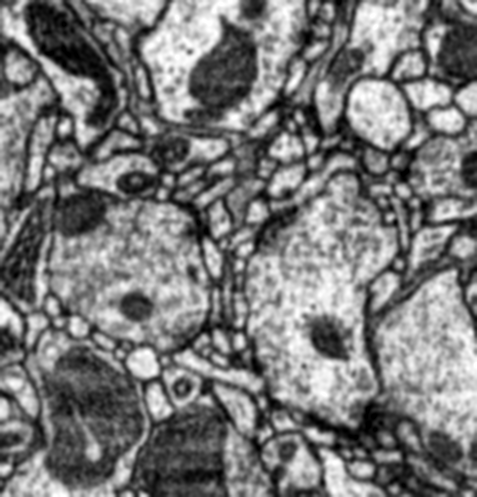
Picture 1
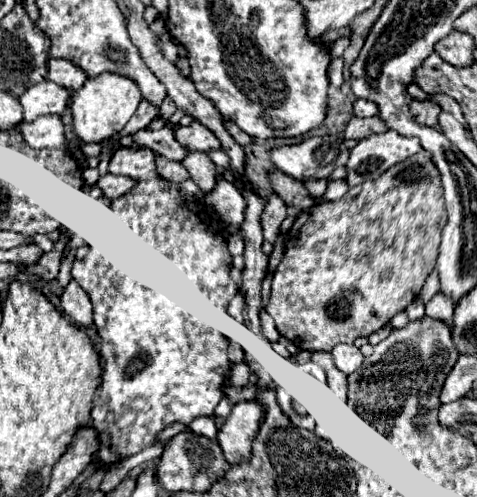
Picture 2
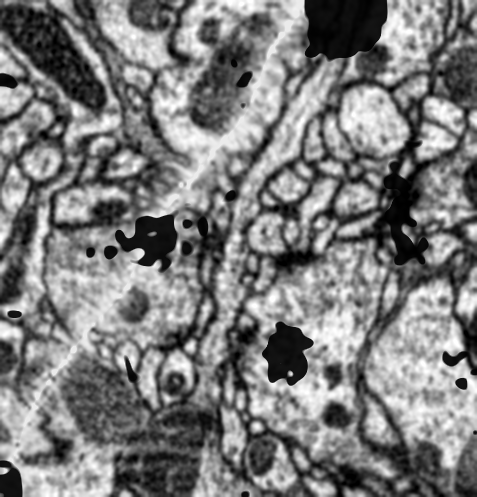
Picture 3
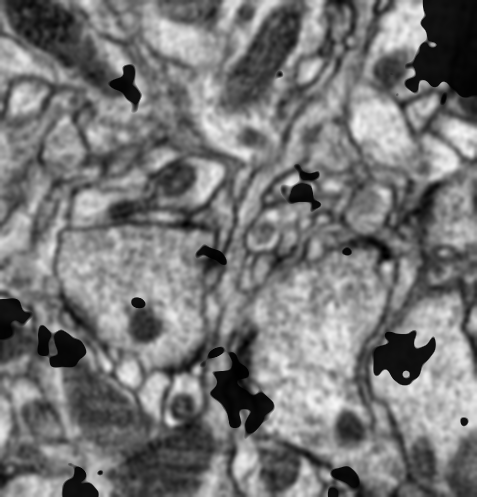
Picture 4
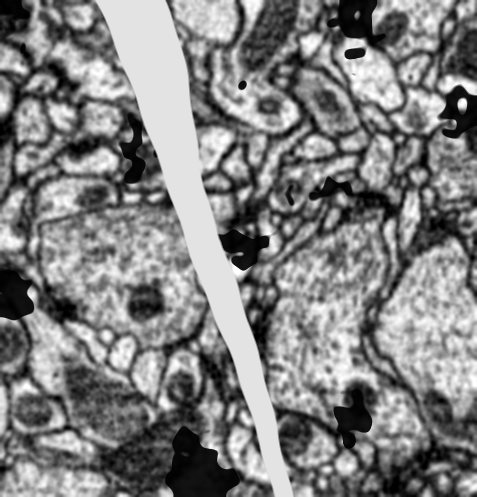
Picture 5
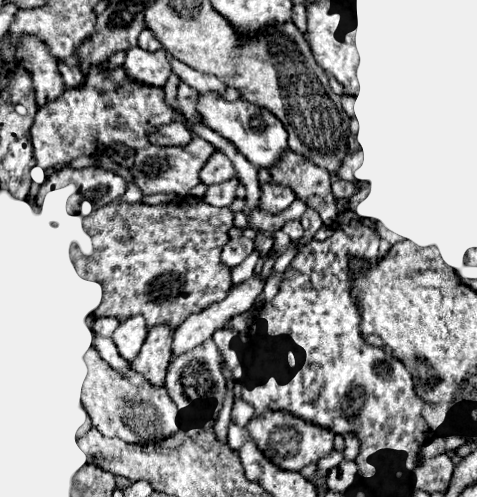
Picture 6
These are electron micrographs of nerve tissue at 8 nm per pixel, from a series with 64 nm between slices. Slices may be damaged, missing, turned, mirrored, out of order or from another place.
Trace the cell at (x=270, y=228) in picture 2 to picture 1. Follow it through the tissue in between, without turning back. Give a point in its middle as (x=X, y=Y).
(x=221, y=221)

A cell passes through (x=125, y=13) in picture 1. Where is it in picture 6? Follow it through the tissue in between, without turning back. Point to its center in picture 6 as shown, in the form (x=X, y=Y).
(x=278, y=68)

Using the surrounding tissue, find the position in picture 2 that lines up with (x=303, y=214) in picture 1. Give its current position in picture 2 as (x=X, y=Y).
(x=181, y=194)

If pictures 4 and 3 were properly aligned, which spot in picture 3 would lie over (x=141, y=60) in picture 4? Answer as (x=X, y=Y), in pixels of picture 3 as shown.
(x=118, y=67)

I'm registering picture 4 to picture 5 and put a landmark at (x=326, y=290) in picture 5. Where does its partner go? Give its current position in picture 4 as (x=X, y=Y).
(x=317, y=320)

